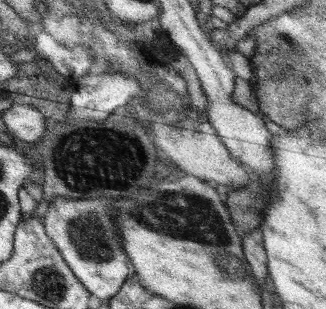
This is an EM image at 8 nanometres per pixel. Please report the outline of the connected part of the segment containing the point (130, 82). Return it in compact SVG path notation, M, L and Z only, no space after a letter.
M103 73L98 76L87 74L81 76L76 82L77 89L72 93L69 101L70 111L67 117L69 123L103 121L117 107L134 103L142 93L138 81L134 77L128 77L122 73Z

